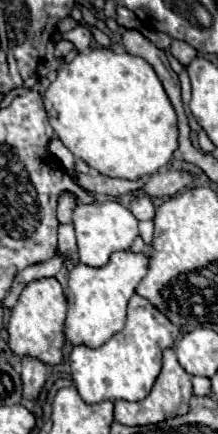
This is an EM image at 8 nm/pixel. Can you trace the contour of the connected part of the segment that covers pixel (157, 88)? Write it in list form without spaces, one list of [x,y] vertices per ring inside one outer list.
[[[103,47],[80,52],[75,59],[63,63],[63,67],[57,71],[55,81],[43,95],[43,103],[49,123],[61,143],[91,169],[97,169],[107,177],[129,181],[149,177],[171,161],[173,151],[179,145],[177,115],[157,73],[145,59],[133,57],[129,53],[117,54]]]

